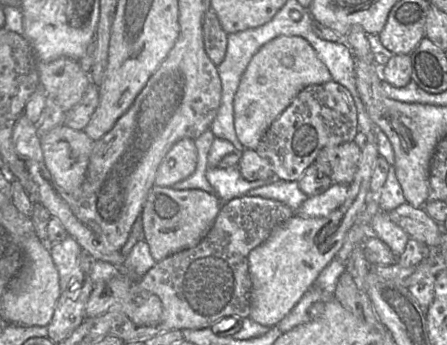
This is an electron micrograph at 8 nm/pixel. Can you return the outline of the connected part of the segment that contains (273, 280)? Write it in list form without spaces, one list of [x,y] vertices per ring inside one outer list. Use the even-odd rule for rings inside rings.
[[[376,136],[375,141],[366,141],[361,147],[361,158],[354,179],[348,185],[344,203],[324,217],[303,217],[295,215],[277,226],[268,238],[248,255],[249,274],[252,282],[251,309],[249,318],[258,324],[272,328],[278,324],[296,305],[301,297],[313,286],[322,270],[329,265],[342,247],[346,234],[357,216],[371,198],[369,192],[370,178],[375,161],[379,157]]]

